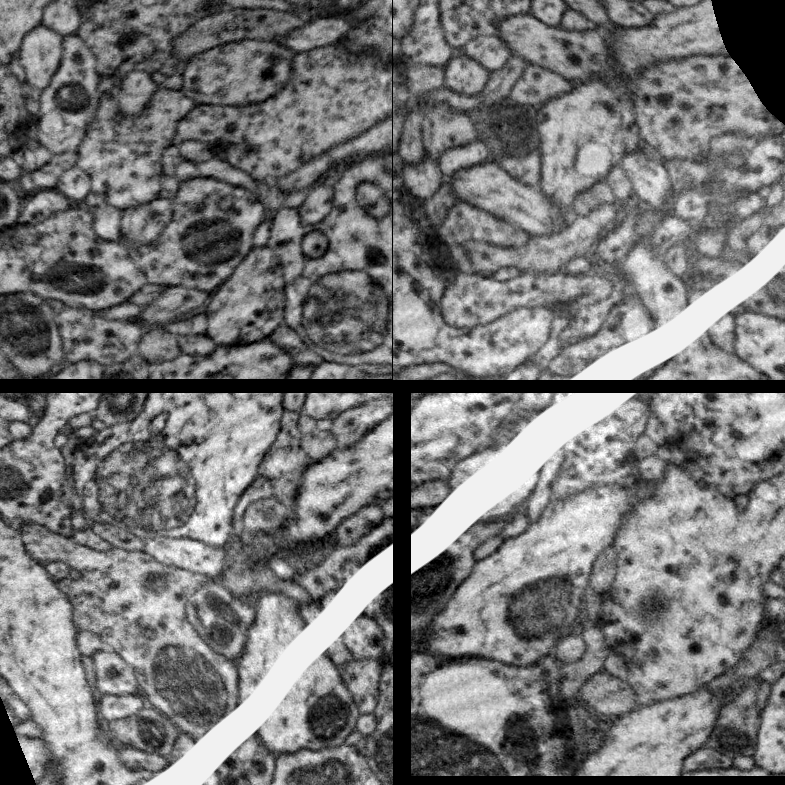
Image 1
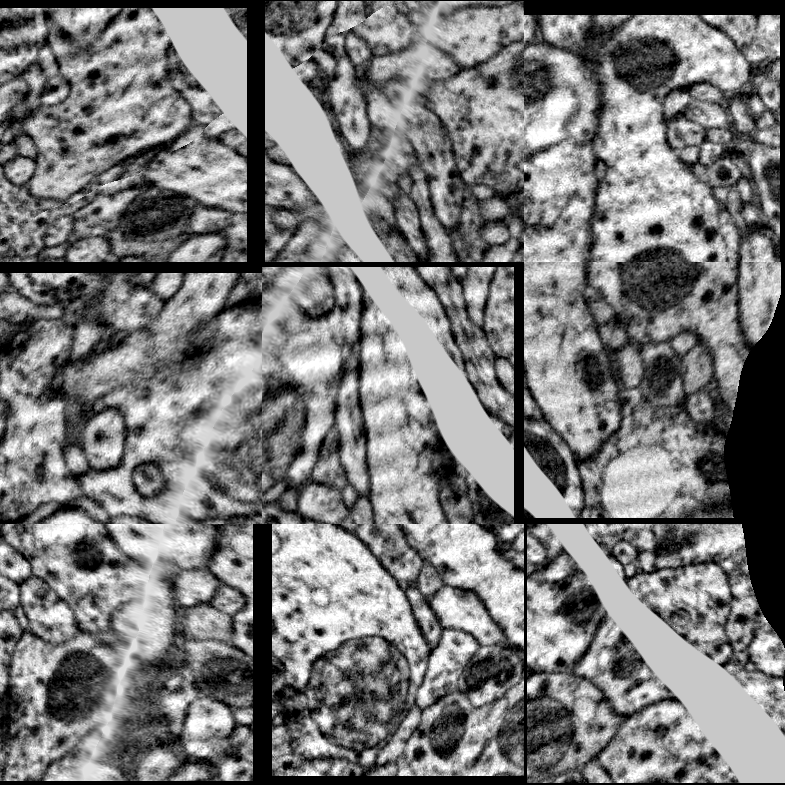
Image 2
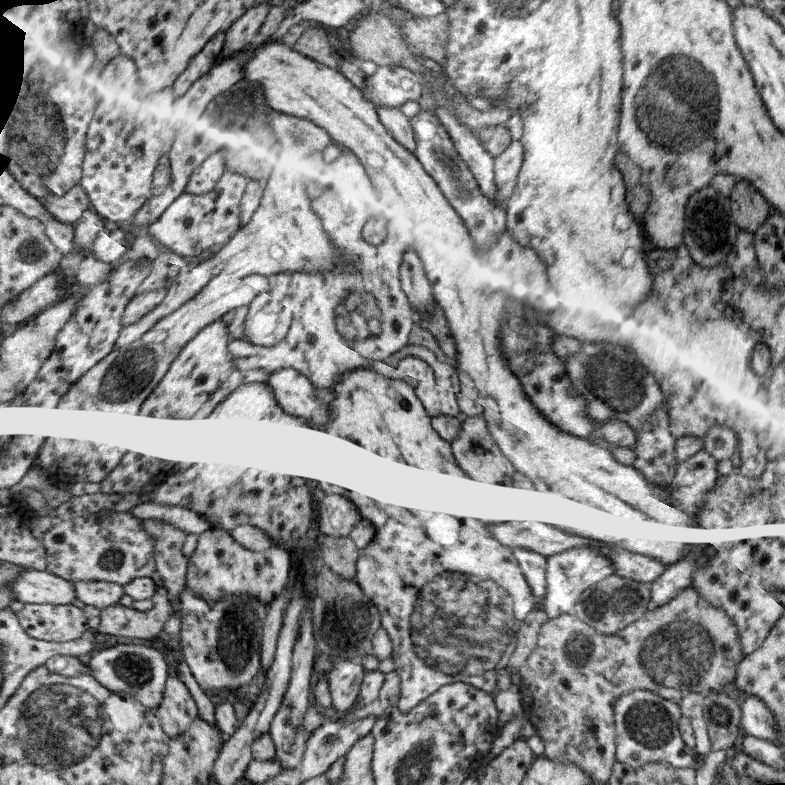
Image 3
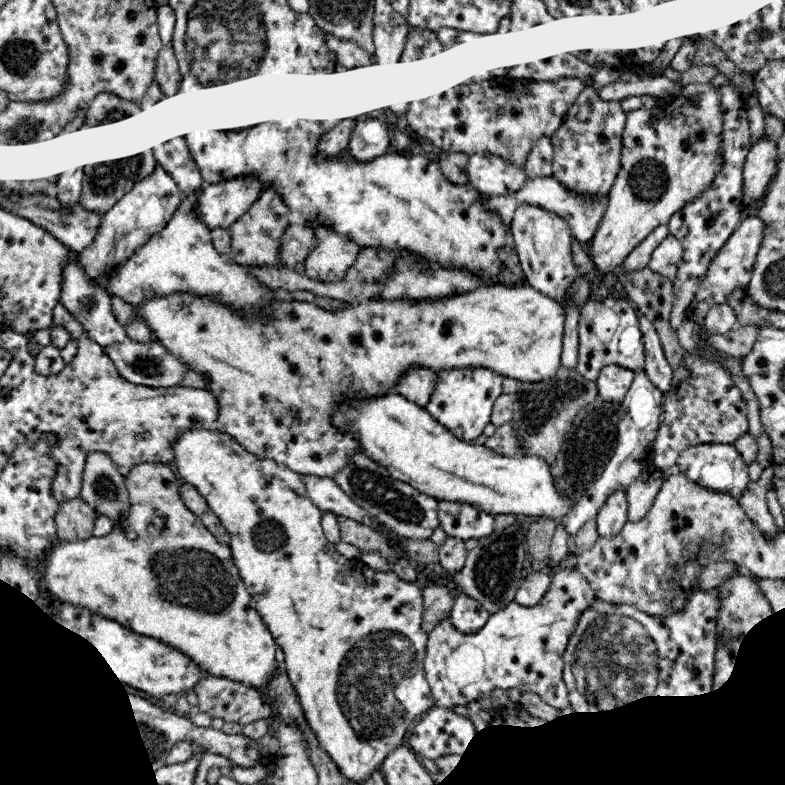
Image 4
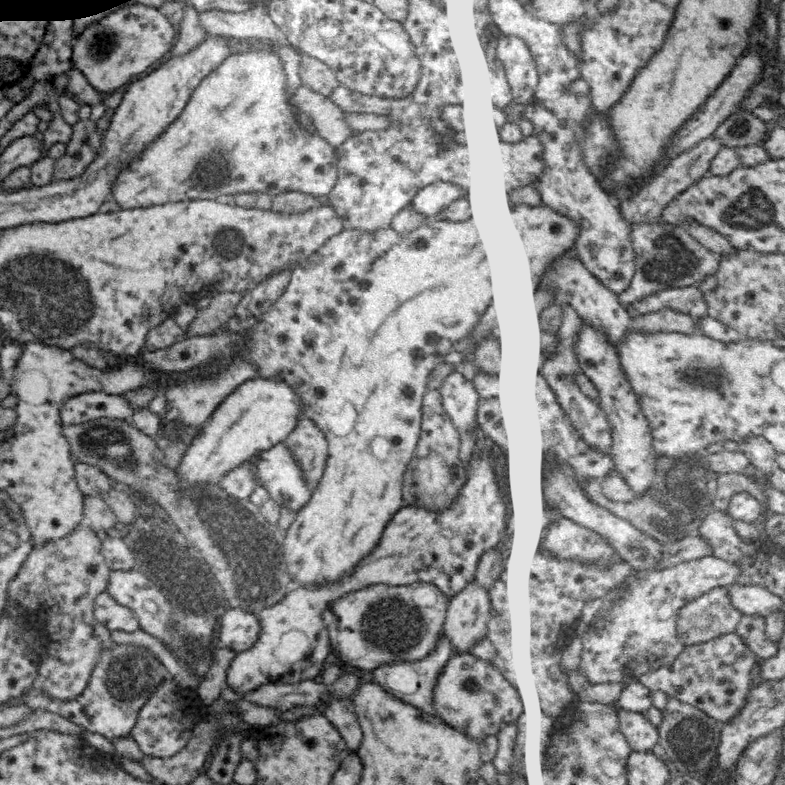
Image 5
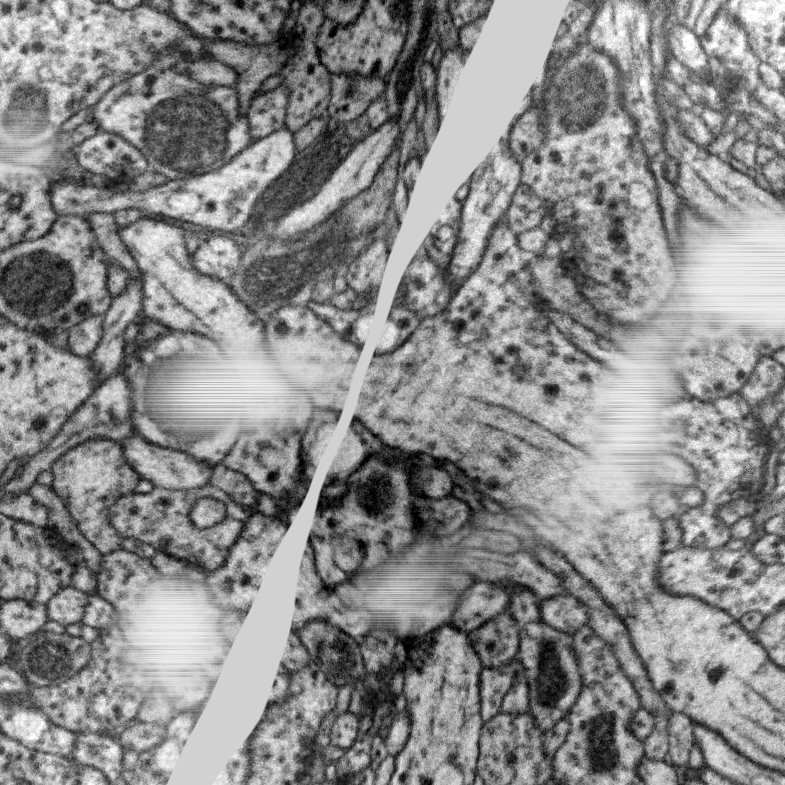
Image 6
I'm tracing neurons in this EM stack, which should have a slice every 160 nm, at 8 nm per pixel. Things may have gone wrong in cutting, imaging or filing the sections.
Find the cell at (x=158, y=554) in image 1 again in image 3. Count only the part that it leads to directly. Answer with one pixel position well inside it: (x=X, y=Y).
(x=569, y=573)

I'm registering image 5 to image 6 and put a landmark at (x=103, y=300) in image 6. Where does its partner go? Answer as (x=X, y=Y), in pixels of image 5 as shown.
(x=308, y=713)

